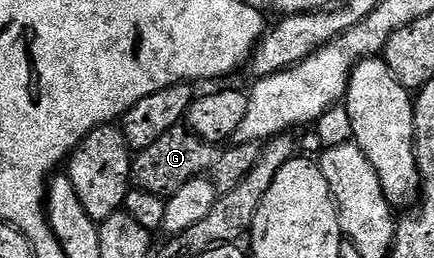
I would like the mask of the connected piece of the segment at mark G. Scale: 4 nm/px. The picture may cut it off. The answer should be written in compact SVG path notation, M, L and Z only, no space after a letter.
M179 124L166 131L166 135L161 135L151 147L141 149L133 156L132 179L135 188L143 189L145 193L153 193L155 197L167 198L176 193L178 187L190 183L190 179L203 177L209 172L207 169L212 169L210 177L217 190L227 191L242 183L246 175L250 175L261 152L261 146L255 141L247 141L241 145L232 143L219 149L197 137L191 129Z

